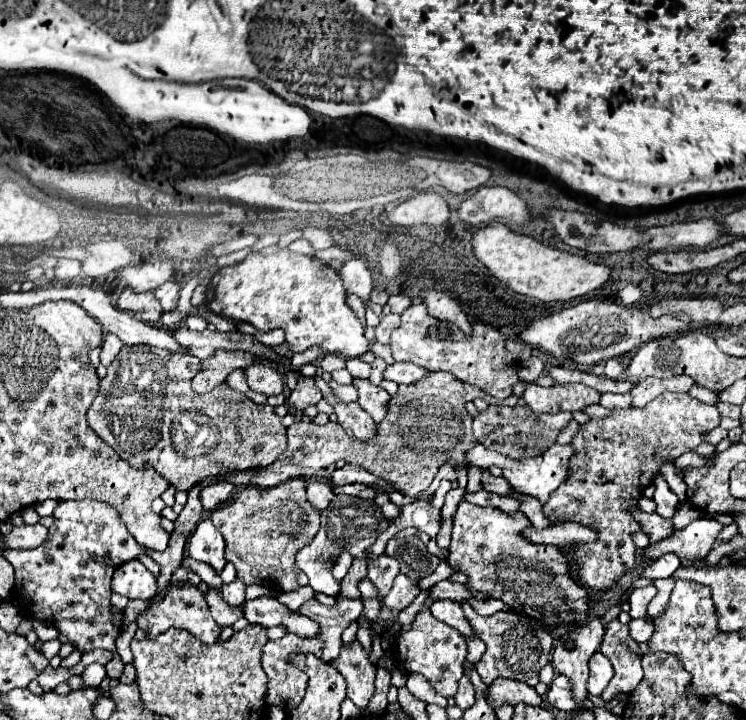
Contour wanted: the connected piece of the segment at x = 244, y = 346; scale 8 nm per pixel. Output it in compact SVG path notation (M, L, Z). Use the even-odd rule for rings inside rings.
M177 327L175 329L175 339L179 341L179 345L183 345L183 349L187 349L189 355L195 355L199 359L207 359L211 357L217 349L241 349L241 351L251 351L255 355L261 357L271 357L271 359L279 359L285 367L291 365L289 359L285 359L283 355L275 355L271 353L271 349L263 343L257 343L251 335L225 335L219 331L209 331L205 329L203 333L191 331L187 327Z

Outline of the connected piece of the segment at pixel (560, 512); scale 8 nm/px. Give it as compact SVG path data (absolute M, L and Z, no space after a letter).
M667 391L643 409L615 409L607 419L591 419L581 425L571 443L577 453L571 457L569 477L551 493L543 511L559 523L577 521L597 529L599 541L575 545L571 553L579 567L579 581L591 593L607 591L635 565L633 533L639 531L639 525L627 509L637 507L647 473L649 483L653 483L665 459L677 459L681 453L703 443L701 433L715 429L719 419L721 415L715 405L705 405L687 393Z

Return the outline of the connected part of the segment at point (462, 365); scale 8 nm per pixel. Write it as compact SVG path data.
M413 303L401 315L401 325L391 335L389 347L393 349L395 361L407 361L407 363L419 365L419 367L427 369L429 373L449 371L461 383L475 385L499 401L509 397L513 393L511 387L519 381L517 379L519 363L505 349L505 339L501 337L501 333L495 327L479 321L473 325L473 335L467 337L455 325L443 323L443 321L431 317L423 303Z

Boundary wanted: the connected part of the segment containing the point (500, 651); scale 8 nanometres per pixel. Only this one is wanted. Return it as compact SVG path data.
M463 603L463 611L465 611L473 631L477 633L477 637L483 639L487 645L485 655L475 665L475 669L481 675L485 685L491 685L491 681L495 681L497 677L507 677L507 679L525 683L531 677L537 677L539 671L551 661L549 653L553 647L553 637L539 621L523 617L515 611L497 611L491 617L481 617L467 603Z

